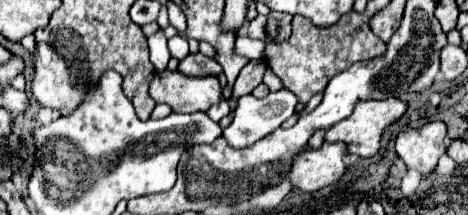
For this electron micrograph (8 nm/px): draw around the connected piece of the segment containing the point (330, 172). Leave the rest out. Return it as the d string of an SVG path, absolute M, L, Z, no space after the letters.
M323 143L319 149L305 147L293 157L291 171L285 179L303 193L319 191L321 187L337 183L345 173L343 155L345 145L341 143Z

